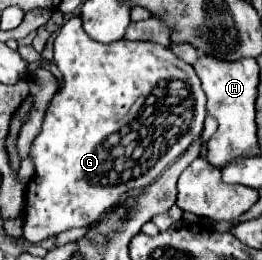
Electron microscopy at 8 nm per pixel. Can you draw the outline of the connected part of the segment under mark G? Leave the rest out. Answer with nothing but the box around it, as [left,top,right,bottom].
[25,16,205,244]

